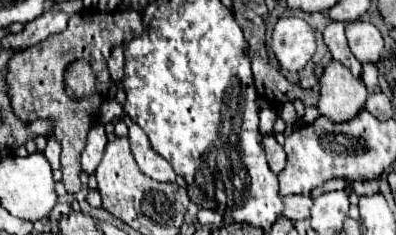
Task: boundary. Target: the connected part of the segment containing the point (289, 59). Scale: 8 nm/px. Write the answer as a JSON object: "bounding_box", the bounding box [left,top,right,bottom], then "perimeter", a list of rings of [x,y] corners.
{"bounding_box":[272,17,316,71],"perimeter":[[[282,17],[272,31],[272,49],[282,69],[300,71],[316,51],[314,29],[298,17]]]}

